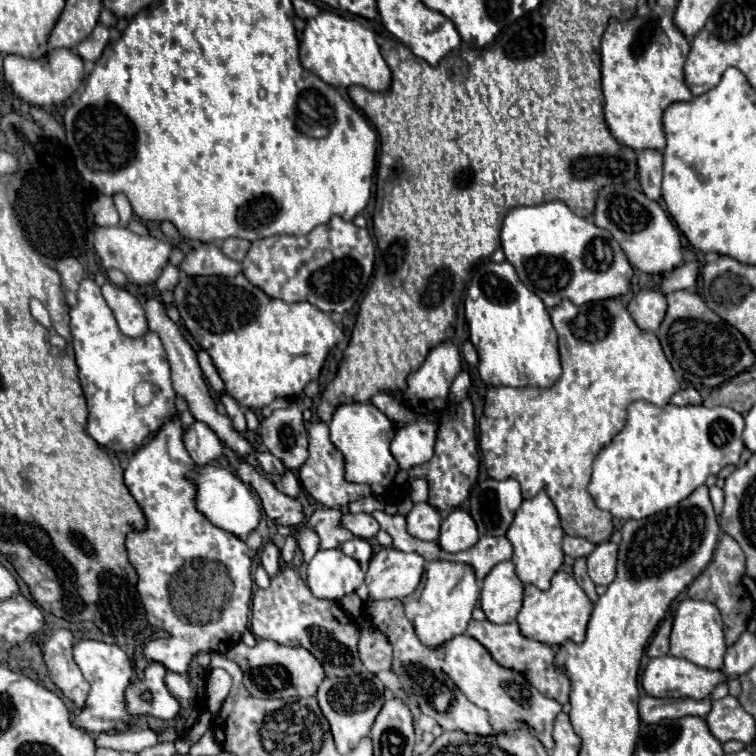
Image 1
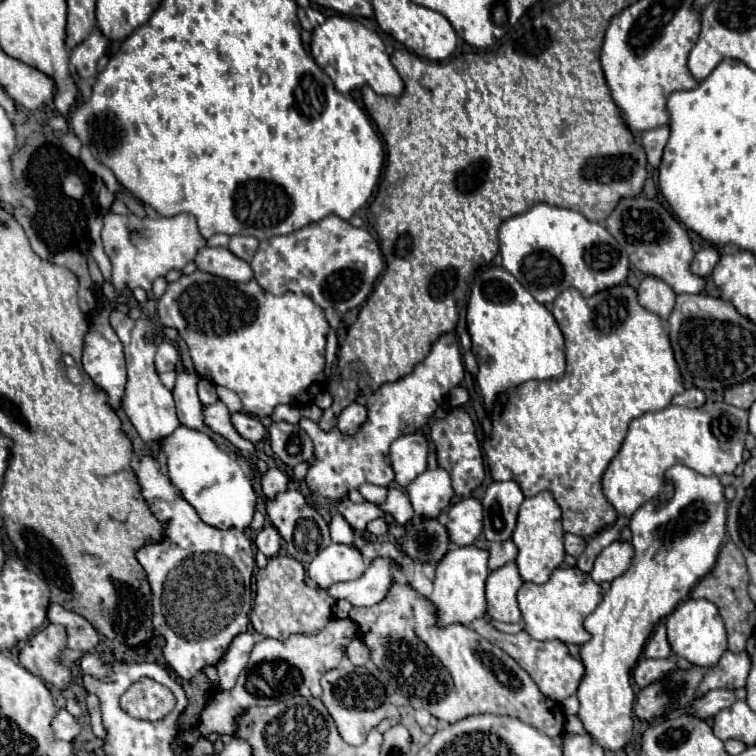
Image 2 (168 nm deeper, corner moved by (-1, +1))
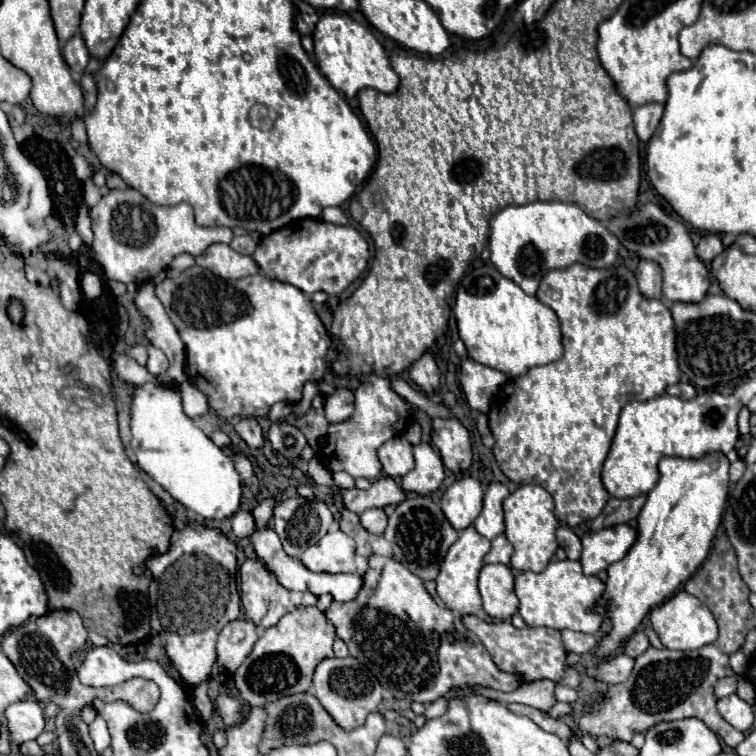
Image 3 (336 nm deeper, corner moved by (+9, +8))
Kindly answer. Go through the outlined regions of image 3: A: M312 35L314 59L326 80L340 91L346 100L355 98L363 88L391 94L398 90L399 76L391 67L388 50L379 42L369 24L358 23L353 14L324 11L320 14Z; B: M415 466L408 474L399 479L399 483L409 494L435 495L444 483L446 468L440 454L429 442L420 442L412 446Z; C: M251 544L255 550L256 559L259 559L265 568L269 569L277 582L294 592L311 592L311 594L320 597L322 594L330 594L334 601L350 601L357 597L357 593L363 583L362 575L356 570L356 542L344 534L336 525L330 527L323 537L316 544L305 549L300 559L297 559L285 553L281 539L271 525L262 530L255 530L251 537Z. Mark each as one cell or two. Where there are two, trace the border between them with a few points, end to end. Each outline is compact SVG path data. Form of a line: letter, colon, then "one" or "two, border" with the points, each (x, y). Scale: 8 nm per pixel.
A: one
B: one
C: two, border (300, 558), (300, 561), (312, 571), (356, 573)

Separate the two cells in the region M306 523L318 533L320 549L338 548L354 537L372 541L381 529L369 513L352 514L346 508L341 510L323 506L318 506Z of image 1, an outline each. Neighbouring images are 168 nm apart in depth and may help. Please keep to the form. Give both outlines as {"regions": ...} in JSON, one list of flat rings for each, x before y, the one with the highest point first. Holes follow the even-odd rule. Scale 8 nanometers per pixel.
{"regions":[[[318,506,307,518,309,528,314,528,320,538,320,549,338,548,347,540,354,538,354,533,341,526,343,511,339,508,330,509]],[[343,508,342,511,341,526,353,532,355,537,374,540,381,529,376,519,372,518,369,513,352,514,346,508]]]}

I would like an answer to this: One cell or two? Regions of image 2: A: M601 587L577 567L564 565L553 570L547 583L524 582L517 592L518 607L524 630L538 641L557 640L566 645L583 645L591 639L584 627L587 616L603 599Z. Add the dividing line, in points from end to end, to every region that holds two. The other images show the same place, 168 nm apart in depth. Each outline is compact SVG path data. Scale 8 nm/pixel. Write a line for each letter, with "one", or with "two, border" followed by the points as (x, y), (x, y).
A: one

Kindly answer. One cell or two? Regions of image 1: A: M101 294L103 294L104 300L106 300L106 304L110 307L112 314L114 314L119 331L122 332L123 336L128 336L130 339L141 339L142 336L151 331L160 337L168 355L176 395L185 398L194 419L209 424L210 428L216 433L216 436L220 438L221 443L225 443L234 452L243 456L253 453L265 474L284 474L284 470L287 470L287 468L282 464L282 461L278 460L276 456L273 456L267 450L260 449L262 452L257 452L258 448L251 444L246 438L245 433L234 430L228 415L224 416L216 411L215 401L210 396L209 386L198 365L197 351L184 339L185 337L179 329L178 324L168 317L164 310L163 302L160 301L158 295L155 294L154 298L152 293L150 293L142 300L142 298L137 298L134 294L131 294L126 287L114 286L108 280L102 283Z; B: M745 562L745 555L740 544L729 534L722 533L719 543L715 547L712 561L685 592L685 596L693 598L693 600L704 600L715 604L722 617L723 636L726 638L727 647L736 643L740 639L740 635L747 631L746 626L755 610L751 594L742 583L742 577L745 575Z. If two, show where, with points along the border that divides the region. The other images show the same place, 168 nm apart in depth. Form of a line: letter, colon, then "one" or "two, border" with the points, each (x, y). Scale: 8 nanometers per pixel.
A: two, border (143, 300), (142, 306), (150, 330)
B: one

